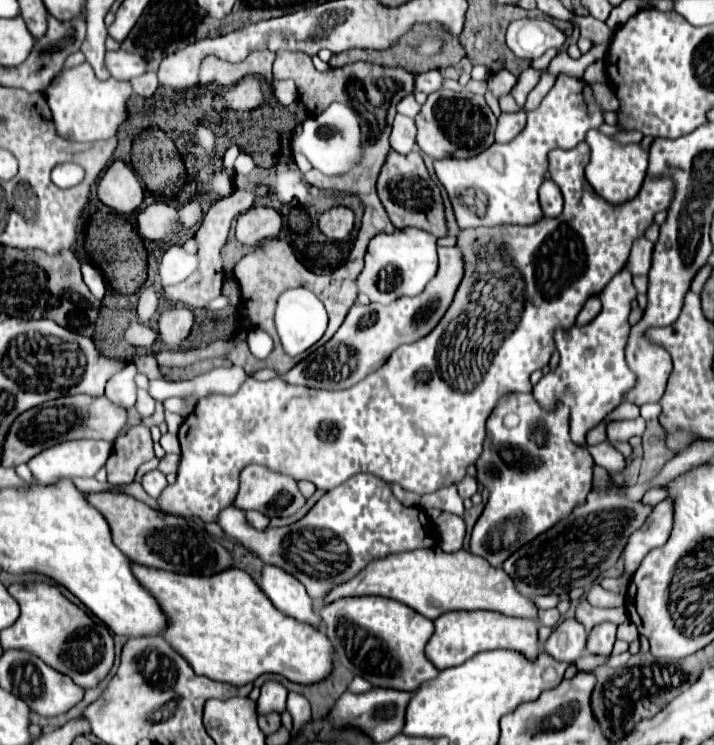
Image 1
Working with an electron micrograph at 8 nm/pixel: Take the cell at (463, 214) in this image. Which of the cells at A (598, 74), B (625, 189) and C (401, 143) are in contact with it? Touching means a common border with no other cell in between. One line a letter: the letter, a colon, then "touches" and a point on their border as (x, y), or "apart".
A: touches (586, 82)
B: touches (588, 131)
C: apart

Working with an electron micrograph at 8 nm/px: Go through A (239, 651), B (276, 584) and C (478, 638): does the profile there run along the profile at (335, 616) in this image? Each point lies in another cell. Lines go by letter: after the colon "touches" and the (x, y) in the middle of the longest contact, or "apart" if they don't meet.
A: touches (330, 642)
B: touches (319, 617)
C: touches (425, 650)

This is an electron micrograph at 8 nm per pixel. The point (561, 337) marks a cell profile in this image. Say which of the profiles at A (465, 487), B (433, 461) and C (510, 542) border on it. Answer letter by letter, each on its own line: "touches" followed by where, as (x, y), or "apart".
A: apart
B: touches (560, 328)
C: touches (569, 434)

